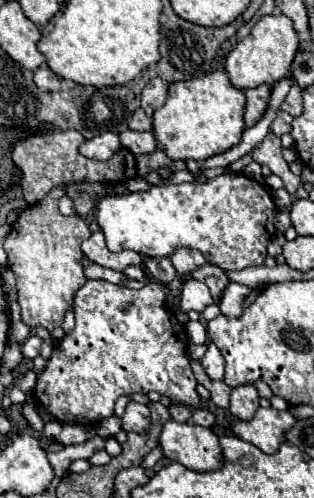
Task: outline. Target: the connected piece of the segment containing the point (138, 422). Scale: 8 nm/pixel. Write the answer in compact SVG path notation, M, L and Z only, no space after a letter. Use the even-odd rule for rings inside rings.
M131 401L125 409L125 415L123 415L123 429L127 433L133 431L133 433L143 435L145 429L149 429L149 407Z

